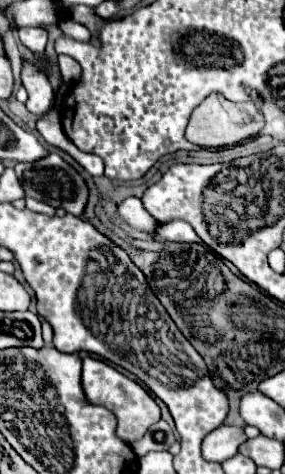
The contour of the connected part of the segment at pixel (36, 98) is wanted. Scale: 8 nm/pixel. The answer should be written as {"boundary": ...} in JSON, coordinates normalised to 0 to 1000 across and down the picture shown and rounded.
{"boundary":[[[84,135],[77,139],[77,177],[98,190],[91,228],[98,236],[147,245],[175,232],[189,211],[182,177],[168,173],[168,160],[133,143],[133,135]]]}

